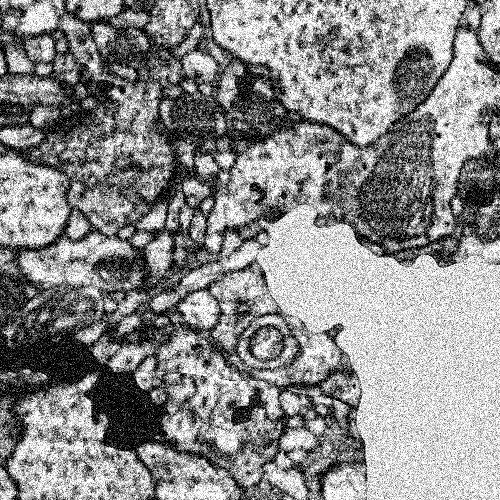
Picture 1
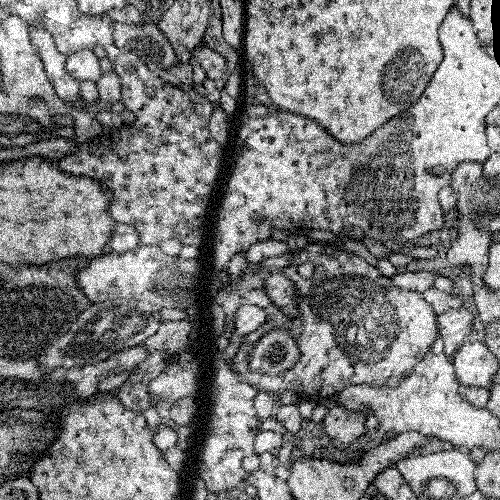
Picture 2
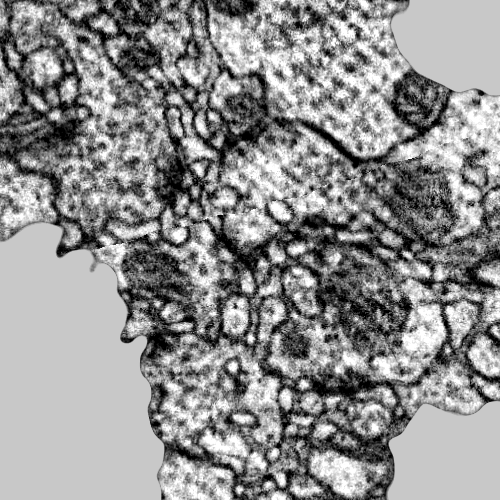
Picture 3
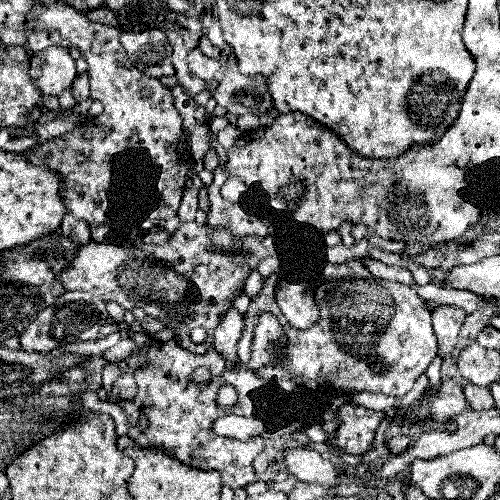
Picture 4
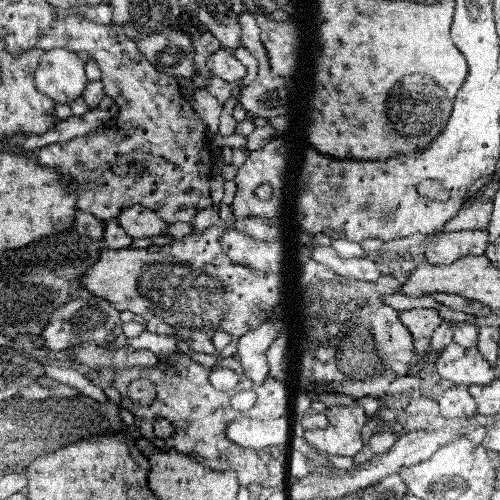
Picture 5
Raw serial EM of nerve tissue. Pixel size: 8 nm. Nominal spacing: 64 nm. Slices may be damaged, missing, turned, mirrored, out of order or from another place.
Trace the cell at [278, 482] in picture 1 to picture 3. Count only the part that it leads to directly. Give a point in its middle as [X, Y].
[304, 487]

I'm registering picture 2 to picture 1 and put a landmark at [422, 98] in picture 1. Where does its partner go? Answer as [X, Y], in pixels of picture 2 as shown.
[409, 93]

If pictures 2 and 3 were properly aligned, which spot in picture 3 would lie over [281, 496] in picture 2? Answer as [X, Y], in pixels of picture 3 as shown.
[306, 487]

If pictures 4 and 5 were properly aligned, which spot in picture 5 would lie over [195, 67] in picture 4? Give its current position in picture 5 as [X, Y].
[220, 69]

